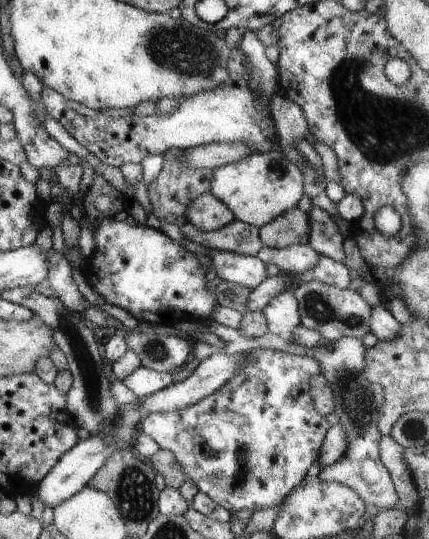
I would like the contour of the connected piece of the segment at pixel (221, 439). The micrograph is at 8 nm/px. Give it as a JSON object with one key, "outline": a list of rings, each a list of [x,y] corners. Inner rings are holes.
{"outline":[[[252,348],[244,354],[248,356],[244,366],[216,392],[186,410],[150,414],[139,424],[140,431],[152,438],[160,449],[174,454],[176,462],[188,479],[198,486],[199,492],[232,514],[242,508],[256,512],[280,505],[296,486],[307,480],[306,473],[312,464],[317,463],[331,427],[326,415],[316,411],[308,393],[310,378],[320,374],[320,364],[314,358],[264,348]]]}

